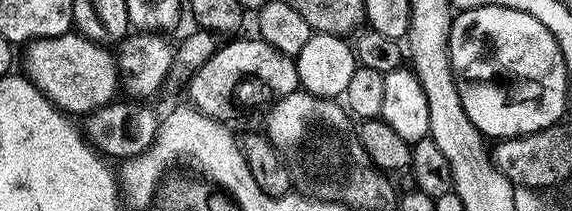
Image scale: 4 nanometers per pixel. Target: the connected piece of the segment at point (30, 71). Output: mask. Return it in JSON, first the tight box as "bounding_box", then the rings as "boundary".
{"bounding_box":[24,32,119,116],"boundary":[[[70,32],[54,38],[35,38],[24,50],[24,73],[29,81],[70,115],[88,116],[118,97],[119,62],[108,45],[94,42],[80,32]]]}

